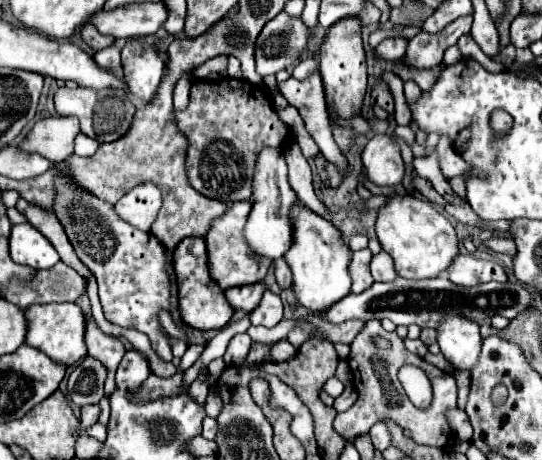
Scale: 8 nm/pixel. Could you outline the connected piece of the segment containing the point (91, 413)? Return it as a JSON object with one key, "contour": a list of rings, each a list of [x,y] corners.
{"contour":[[[90,404],[88,406],[82,406],[82,416],[80,416],[82,428],[86,428],[90,424],[96,424],[98,414],[100,414],[100,406],[98,404],[94,404],[94,406],[90,406]]]}

